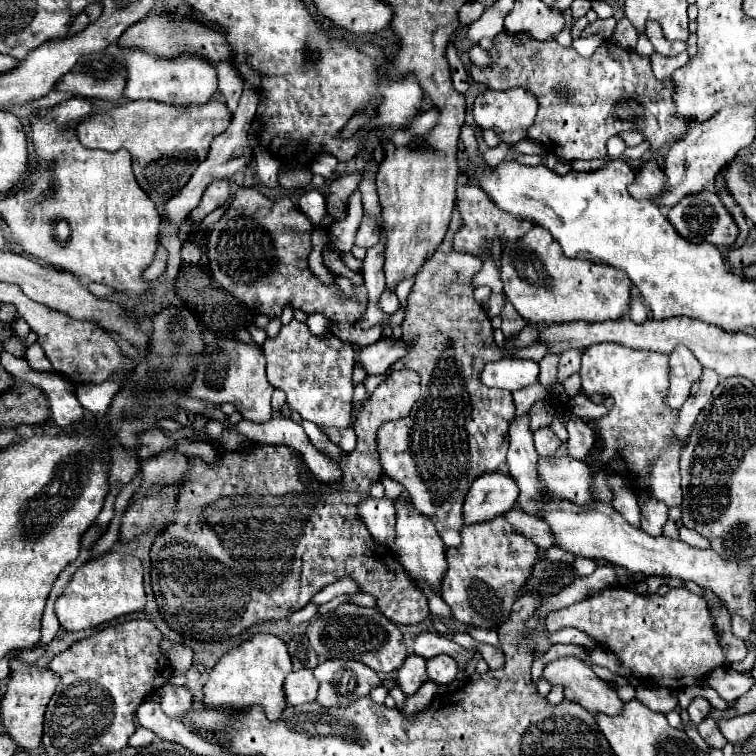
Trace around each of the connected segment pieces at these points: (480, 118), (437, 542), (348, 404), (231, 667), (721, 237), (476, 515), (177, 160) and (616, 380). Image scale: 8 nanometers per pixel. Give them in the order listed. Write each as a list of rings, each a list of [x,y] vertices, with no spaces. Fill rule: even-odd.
[[[510,87],[510,89],[502,89],[502,91],[486,89],[484,93],[480,93],[474,101],[472,113],[474,113],[474,123],[480,129],[492,129],[496,135],[512,133],[512,137],[500,137],[500,141],[514,145],[514,143],[526,139],[526,131],[534,123],[534,117],[536,117],[536,109],[538,109],[538,101],[532,91],[528,91],[524,87]]]
[[[404,499],[396,501],[396,519],[398,519],[398,523],[396,523],[396,541],[394,541],[392,551],[398,555],[398,561],[404,565],[404,569],[408,571],[410,577],[414,577],[416,581],[426,583],[438,595],[444,573],[448,569],[442,539],[438,539],[438,533],[434,531],[434,525],[424,515],[420,515],[410,501],[404,501]]]
[[[294,321],[282,325],[276,337],[266,337],[262,351],[268,361],[268,381],[286,393],[290,409],[318,427],[350,427],[354,393],[352,369],[356,363],[354,343],[342,341],[332,333],[318,337],[306,323]]]
[[[258,633],[250,641],[244,641],[236,649],[230,649],[220,657],[216,667],[210,671],[210,679],[204,685],[202,705],[208,709],[246,711],[252,705],[260,705],[270,721],[278,721],[282,711],[288,707],[284,693],[284,679],[292,671],[286,643],[274,635]]]
[[[702,191],[698,195],[684,197],[668,211],[666,219],[672,223],[676,233],[690,243],[712,243],[714,247],[724,249],[730,247],[738,237],[738,227],[734,227],[734,219],[730,219],[730,213],[722,207],[718,195],[714,195],[712,191]]]
[[[484,473],[466,493],[462,517],[466,525],[484,523],[508,513],[518,499],[516,483],[502,473]]]
[[[126,101],[122,105],[112,107],[108,113],[96,113],[90,117],[80,119],[82,123],[76,125],[76,135],[88,149],[104,149],[104,151],[118,151],[128,149],[132,155],[132,167],[138,185],[144,189],[144,193],[162,207],[168,199],[172,199],[192,177],[196,167],[206,159],[210,151],[210,143],[216,135],[220,135],[230,125],[230,111],[220,101],[210,101],[202,107],[180,107],[158,103],[158,101]]]
[[[602,343],[588,347],[582,357],[582,391],[586,395],[608,393],[614,397],[614,407],[610,413],[602,419],[596,419],[596,437],[598,447],[602,447],[600,459],[592,461],[594,467],[594,483],[598,483],[598,495],[602,495],[602,503],[612,503],[612,493],[606,487],[606,469],[612,471],[626,471],[636,481],[648,483],[648,497],[654,497],[658,501],[664,501],[668,507],[682,503],[682,491],[680,491],[680,471],[678,471],[678,459],[684,449],[684,443],[678,443],[672,433],[672,425],[678,421],[678,411],[666,407],[666,391],[668,391],[668,355],[656,353],[656,351],[636,351],[630,347],[622,347],[616,343]]]

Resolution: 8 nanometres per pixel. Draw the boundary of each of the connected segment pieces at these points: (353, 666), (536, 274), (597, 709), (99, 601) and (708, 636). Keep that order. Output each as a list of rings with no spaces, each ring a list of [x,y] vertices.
[[[328,659],[314,669],[314,677],[320,679],[316,701],[324,707],[350,705],[382,683],[374,669],[352,659]]]
[[[540,225],[502,247],[500,279],[514,309],[530,323],[614,321],[626,313],[632,297],[632,283],[624,271],[604,263],[566,257],[558,241]]]
[[[564,657],[546,665],[544,677],[550,685],[562,685],[566,699],[582,705],[592,715],[622,713],[624,703],[618,699],[616,689],[576,657]]]
[[[110,551],[84,563],[70,579],[62,597],[58,597],[56,601],[54,611],[62,629],[84,631],[84,629],[98,627],[110,619],[116,619],[120,615],[142,611],[146,605],[142,573],[144,573],[142,563],[128,553]]]
[[[626,587],[606,589],[570,607],[550,611],[546,627],[550,633],[564,627],[584,631],[594,637],[598,645],[616,653],[620,663],[630,667],[640,679],[670,689],[694,685],[712,669],[726,663],[706,601],[688,589],[670,589],[664,597],[638,595]]]

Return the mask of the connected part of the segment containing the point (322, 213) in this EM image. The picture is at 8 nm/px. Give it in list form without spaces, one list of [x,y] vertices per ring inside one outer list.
[[[310,189],[302,195],[300,199],[300,211],[304,215],[310,217],[310,221],[314,225],[322,225],[322,221],[326,219],[326,201],[324,201],[324,195],[316,189]]]

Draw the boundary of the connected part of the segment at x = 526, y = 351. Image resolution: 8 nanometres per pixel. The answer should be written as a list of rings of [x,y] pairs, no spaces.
[[[534,343],[530,347],[524,347],[524,349],[518,349],[518,351],[512,351],[512,357],[524,357],[524,359],[532,359],[532,361],[540,361],[544,355],[546,355],[546,345],[544,343]]]

